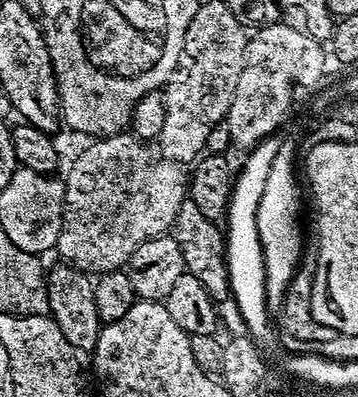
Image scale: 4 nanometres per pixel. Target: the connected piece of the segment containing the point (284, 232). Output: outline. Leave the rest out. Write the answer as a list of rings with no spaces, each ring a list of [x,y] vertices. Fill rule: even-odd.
[[[285,141],[279,142],[278,152],[268,172],[268,182],[261,194],[259,212],[256,213],[260,245],[263,246],[264,289],[266,307],[270,313],[281,312],[285,291],[298,270],[304,246],[302,237],[302,199],[298,196],[298,179],[294,176],[294,147]]]

